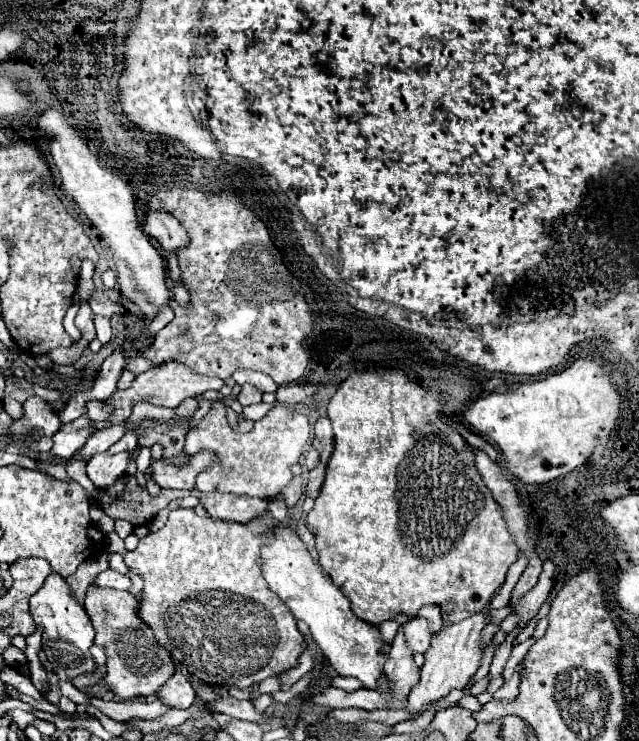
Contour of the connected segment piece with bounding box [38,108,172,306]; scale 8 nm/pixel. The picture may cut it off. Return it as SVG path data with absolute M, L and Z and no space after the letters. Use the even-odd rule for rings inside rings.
M48 108L38 116L38 130L42 140L48 144L54 164L60 172L62 188L78 202L82 212L92 220L92 224L100 230L100 236L108 240L114 254L126 260L128 268L134 272L138 288L146 292L148 300L156 306L164 306L172 300L172 292L166 286L166 268L164 258L152 246L150 238L142 232L136 210L134 210L134 196L130 186L116 176L110 168L100 166L94 152L88 148L86 140L68 124L66 116L54 108Z

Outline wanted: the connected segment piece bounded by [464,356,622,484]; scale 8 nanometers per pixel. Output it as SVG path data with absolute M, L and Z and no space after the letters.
M576 358L566 370L552 374L550 378L520 384L508 392L492 392L478 398L466 412L464 418L484 436L492 438L506 456L508 470L526 484L544 484L570 470L582 466L592 456L598 444L608 442L610 432L622 412L622 394L614 386L610 372L606 372L594 358Z

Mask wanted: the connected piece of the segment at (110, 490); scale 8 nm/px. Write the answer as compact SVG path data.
M122 476L112 486L98 490L90 500L100 506L110 518L128 520L132 526L150 522L158 510L166 508L174 498L180 498L180 490L162 490L156 498L144 492L134 476Z

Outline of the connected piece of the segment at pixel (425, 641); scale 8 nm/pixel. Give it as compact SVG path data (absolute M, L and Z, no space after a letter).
M414 618L412 622L404 624L404 634L406 634L406 642L410 646L412 652L426 652L426 648L430 648L430 626L426 618Z

